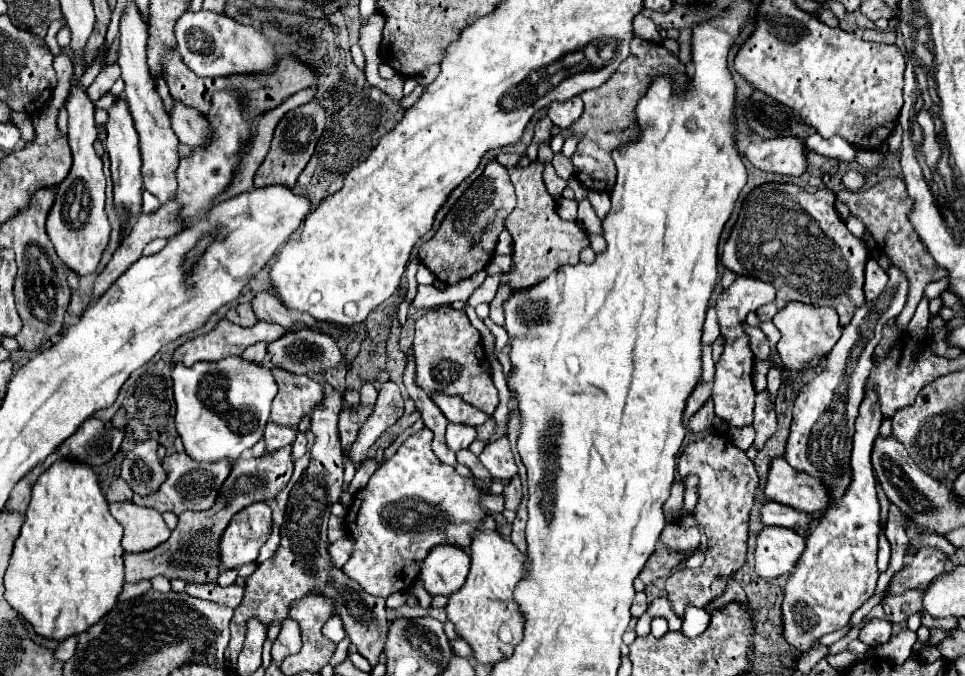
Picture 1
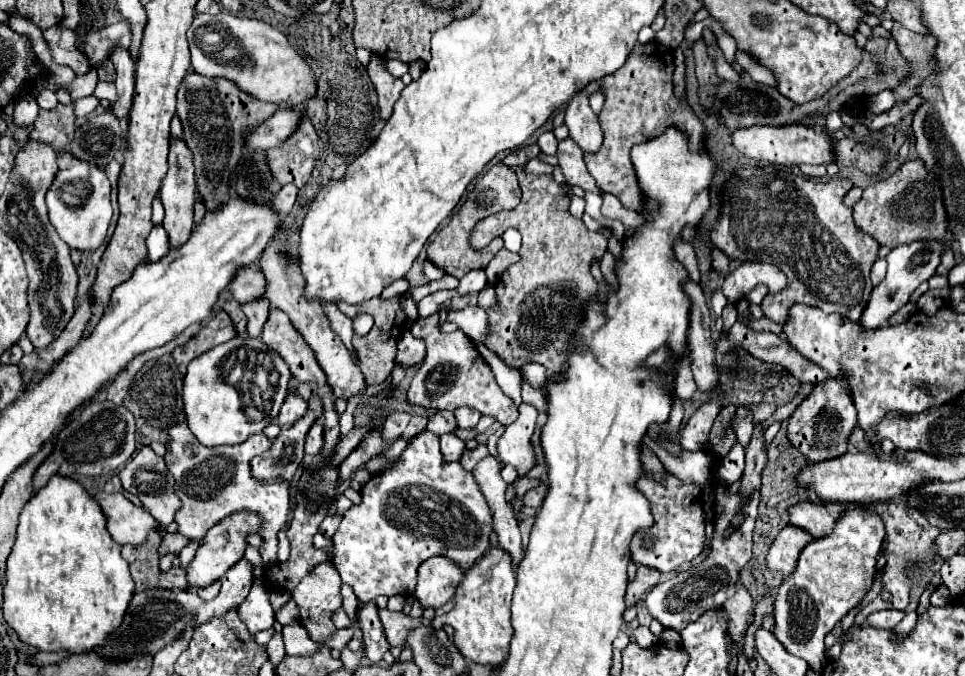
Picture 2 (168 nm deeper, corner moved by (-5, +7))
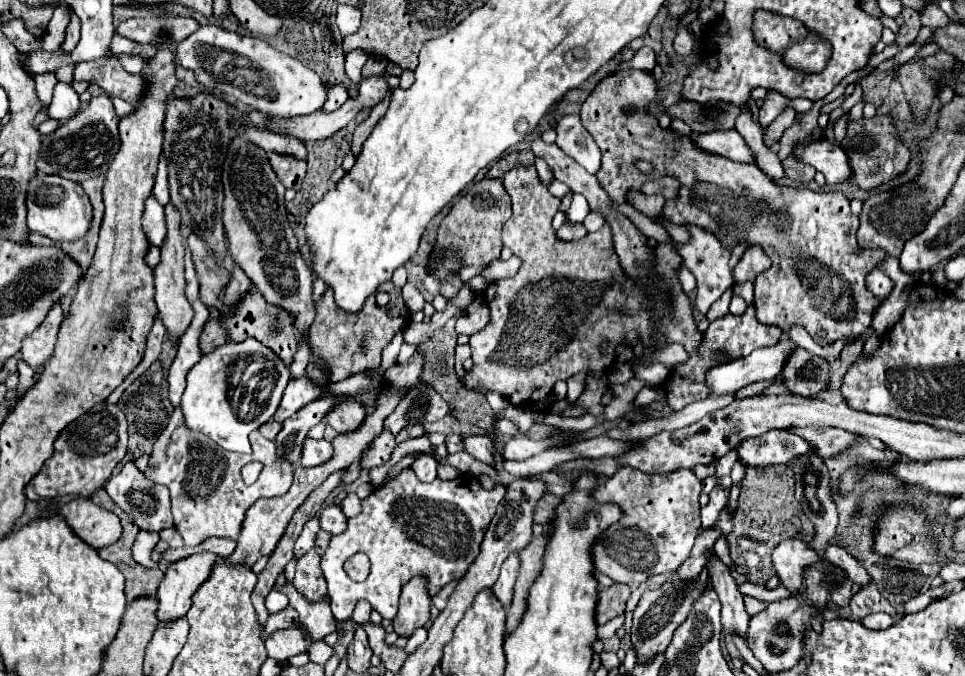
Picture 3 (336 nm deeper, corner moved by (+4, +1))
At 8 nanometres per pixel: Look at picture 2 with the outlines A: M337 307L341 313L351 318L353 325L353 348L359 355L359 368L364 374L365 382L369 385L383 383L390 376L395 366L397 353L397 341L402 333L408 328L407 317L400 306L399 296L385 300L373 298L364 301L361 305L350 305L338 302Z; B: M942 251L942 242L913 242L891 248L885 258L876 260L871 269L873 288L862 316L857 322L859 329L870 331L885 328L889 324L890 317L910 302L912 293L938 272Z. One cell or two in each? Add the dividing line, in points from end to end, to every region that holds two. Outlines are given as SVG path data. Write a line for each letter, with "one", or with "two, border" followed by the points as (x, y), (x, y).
A: two, border (351, 318), (358, 312), (367, 312), (373, 319), (371, 329), (366, 334), (354, 334)
B: two, border (885, 258), (886, 274), (873, 287)

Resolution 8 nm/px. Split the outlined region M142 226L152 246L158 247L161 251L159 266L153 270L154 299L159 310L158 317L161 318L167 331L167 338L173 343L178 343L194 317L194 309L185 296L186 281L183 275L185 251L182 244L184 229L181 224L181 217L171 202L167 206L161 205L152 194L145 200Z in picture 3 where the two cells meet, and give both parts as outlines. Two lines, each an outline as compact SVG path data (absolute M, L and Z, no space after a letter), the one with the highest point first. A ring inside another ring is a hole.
M153 194L145 200L142 226L152 246L161 250L168 240L168 226L166 226L164 205L159 204Z
M169 202L164 206L166 216L166 226L168 226L168 240L164 243L161 251L161 260L158 267L153 270L154 276L154 299L159 310L158 317L161 318L163 326L167 331L167 338L173 343L178 343L181 336L189 328L194 317L194 309L191 307L185 296L185 277L184 273L184 246L182 244L183 226L175 206Z

